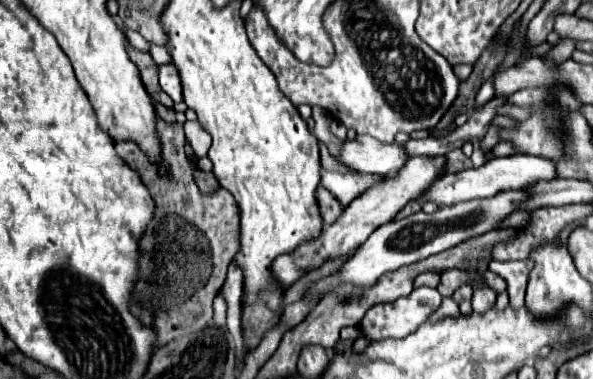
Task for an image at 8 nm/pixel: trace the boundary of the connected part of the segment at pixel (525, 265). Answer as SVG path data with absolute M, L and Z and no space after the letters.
M522 260L522 262L490 262L490 270L496 272L498 276L502 276L506 280L506 284L510 286L510 304L512 306L520 306L524 304L524 292L526 292L526 282L528 282L528 274L532 270L534 262L532 260Z

